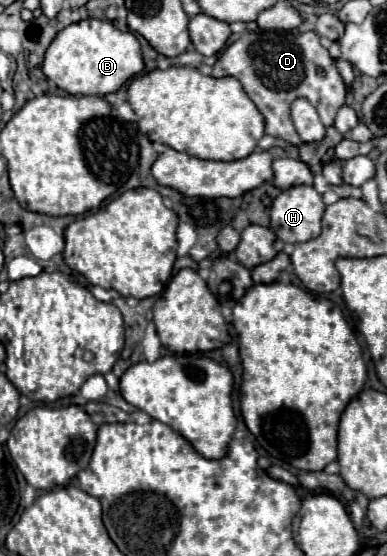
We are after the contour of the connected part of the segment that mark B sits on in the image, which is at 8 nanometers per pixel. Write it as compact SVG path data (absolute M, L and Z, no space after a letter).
M86 18L62 28L44 54L44 74L72 96L116 92L126 80L144 70L142 50L132 32L120 32L112 22Z

